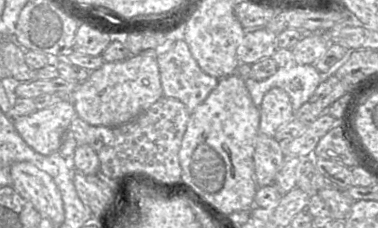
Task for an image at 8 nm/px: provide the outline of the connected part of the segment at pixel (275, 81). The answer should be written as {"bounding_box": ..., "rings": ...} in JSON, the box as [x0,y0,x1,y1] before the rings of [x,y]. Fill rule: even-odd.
{"bounding_box":[236,63,323,117],"rings":[[[240,63],[236,73],[245,79],[246,87],[250,93],[252,101],[254,104],[259,107],[261,102],[265,96],[265,94],[271,90],[272,88],[281,88],[287,92],[290,97],[291,104],[294,110],[294,117],[295,112],[305,103],[307,102],[314,91],[316,90],[317,86],[322,81],[323,75],[312,65],[299,65],[296,64],[291,68],[280,68],[269,78],[258,81],[254,80],[249,77],[250,69],[252,64],[247,63]]]}

